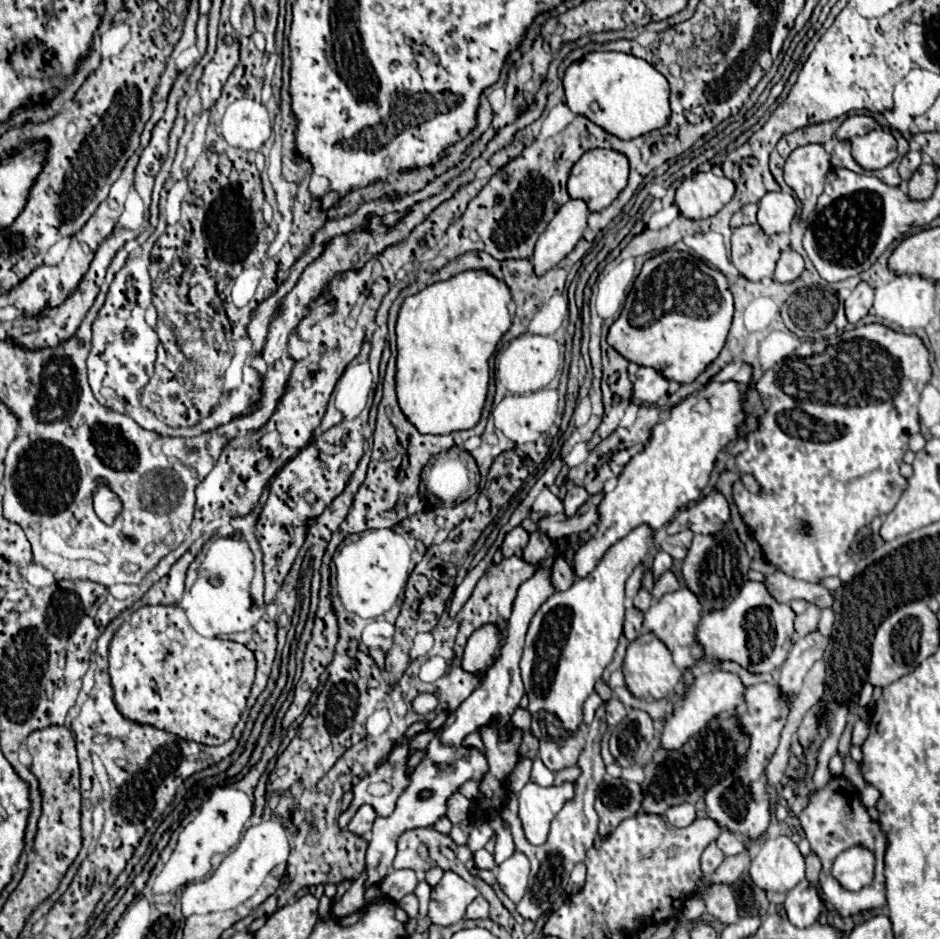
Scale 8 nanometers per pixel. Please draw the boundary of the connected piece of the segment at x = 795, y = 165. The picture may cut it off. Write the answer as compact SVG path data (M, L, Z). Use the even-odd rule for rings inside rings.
M806 144L796 148L784 164L784 180L802 202L799 218L803 227L808 226L810 216L814 214L816 200L822 194L828 170L830 154L822 144Z

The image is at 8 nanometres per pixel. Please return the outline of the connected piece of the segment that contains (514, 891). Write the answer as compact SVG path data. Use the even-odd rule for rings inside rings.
M514 852L512 858L508 858L506 862L502 862L498 866L496 878L498 878L502 892L514 904L518 904L522 900L522 896L526 894L528 876L530 876L530 862L526 860L526 856L522 856L522 852Z

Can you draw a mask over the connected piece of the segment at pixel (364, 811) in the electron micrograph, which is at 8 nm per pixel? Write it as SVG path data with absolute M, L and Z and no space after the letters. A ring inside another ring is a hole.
M362 806L362 808L354 814L352 822L348 824L348 830L350 830L352 834L356 834L356 836L368 838L368 834L370 834L372 824L374 824L376 818L378 818L378 814L374 812L372 806Z

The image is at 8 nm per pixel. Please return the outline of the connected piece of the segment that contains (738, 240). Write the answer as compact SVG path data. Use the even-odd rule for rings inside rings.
M758 224L738 226L732 230L730 260L748 280L764 280L774 276L780 258L778 234L768 236Z

